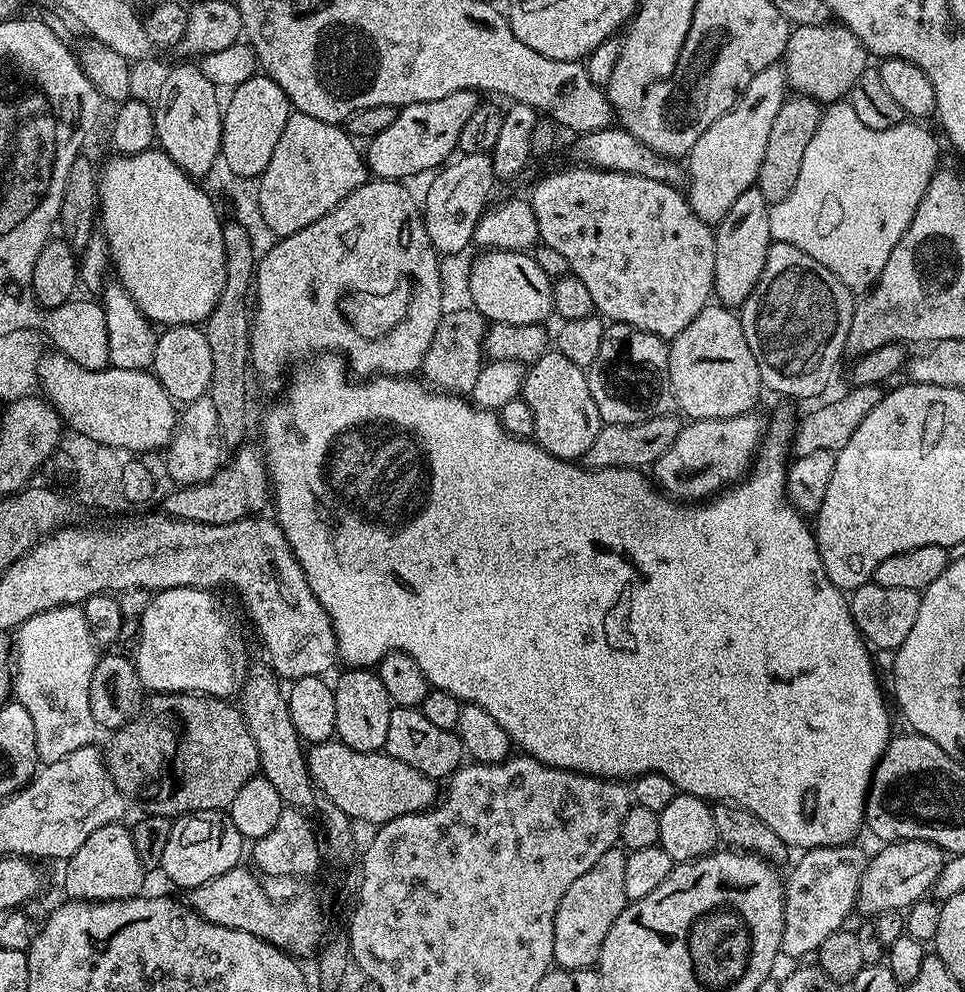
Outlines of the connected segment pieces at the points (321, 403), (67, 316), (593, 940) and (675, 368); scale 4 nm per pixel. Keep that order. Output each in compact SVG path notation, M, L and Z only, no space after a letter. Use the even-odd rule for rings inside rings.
M316 354L316 355L313 355L313 356L312 356L312 357L311 357L311 359L309 359L309 360L308 360L308 361L307 361L307 362L304 362L304 363L301 363L301 364L300 364L300 365L299 365L299 367L297 367L297 368L296 368L296 369L295 369L295 371L296 371L296 370L297 370L297 372L296 372L296 373L294 373L294 374L293 374L293 376L292 376L292 381L290 381L290 382L289 382L289 384L288 384L288 389L286 389L286 390L285 390L285 392L284 392L284 397L282 397L282 398L281 398L281 400L280 400L280 401L278 401L278 402L277 402L277 404L272 404L272 405L270 405L270 406L269 406L269 408L268 408L268 409L266 409L266 410L265 410L265 412L264 412L264 421L262 421L262 422L261 422L261 424L260 424L260 428L261 428L261 430L262 430L262 431L264 431L264 444L263 444L263 443L262 443L262 451L263 451L263 453L264 453L264 461L265 461L265 462L266 462L266 466L267 466L267 467L268 467L268 478L269 478L269 481L270 481L270 496L271 496L271 499L272 499L272 500L273 500L273 501L274 501L274 508L275 508L275 504L276 504L276 513L274 513L274 519L275 519L275 521L276 521L276 523L277 523L277 524L279 524L279 525L280 525L280 529L281 529L281 530L282 530L282 531L283 531L283 532L284 532L284 537L285 537L285 538L286 538L286 542L290 542L290 546L291 546L291 547L292 547L292 552L293 552L293 553L294 553L294 555L295 555L295 556L296 556L296 557L297 557L297 558L298 558L298 562L299 562L299 563L300 563L300 565L301 565L301 566L302 566L302 570L303 570L303 571L304 571L304 573L305 573L305 574L306 574L306 582L307 582L307 583L308 583L308 585L309 585L309 586L310 586L310 590L311 590L311 591L312 591L312 593L313 593L313 594L314 594L314 598L318 598L318 602L319 602L319 603L320 603L320 605L321 605L321 606L322 606L322 610L326 610L326 614L327 614L327 615L328 615L328 617L329 617L329 618L330 618L330 622L331 622L331 623L332 623L332 625L333 625L333 626L334 626L334 634L335 634L335 635L336 635L336 651L337 651L337 653L338 653L338 656L339 656L339 659L340 659L340 660L341 660L341 661L343 661L343 660L345 660L345 662L346 662L346 663L348 663L348 664L345 664L345 665L348 665L348 666L351 666L351 667L352 667L352 668L367 668L367 669L371 669L371 668L372 668L372 667L373 667L373 666L376 666L376 665L379 665L379 662L380 662L380 659L382 659L382 657L384 657L384 656L385 656L385 654L387 654L387 652L405 652L405 653L406 653L406 654L410 654L410 658L414 658L414 662L418 662L418 666L419 666L419 668L420 668L420 669L422 669L422 674L426 674L426 678L427 678L427 679L428 679L428 683L429 683L429 685L431 685L431 687L432 687L432 688L441 688L441 689L442 689L442 690L446 690L446 691L447 691L447 692L449 692L449 693L450 693L450 694L454 694L454 698L458 698L458 699L459 699L459 700L461 700L461 702L463 702L463 703L465 703L465 704L473 704L473 705L474 705L474 706L482 706L482 707L483 707L483 708L484 708L484 709L485 709L485 710L486 710L486 714L490 714L490 715L491 715L491 716L493 716L493 718L494 718L494 722L498 722L498 726L502 726L502 730L506 730L506 734L507 734L507 735L508 735L508 737L509 737L509 738L511 738L511 740L512 740L512 742L513 742L513 745L515 745L515 747L516 747L516 748L517 748L517 749L519 749L519 751L520 751L520 752L521 752L521 753L523 753L523 755L525 755L525 756L533 756L533 758L535 758L535 759L536 759L536 760L537 760L537 761L538 761L538 762L542 762L542 763L543 763L543 764L549 764L549 765L550 765L550 766L554 766L554 767L555 767L555 768L565 768L565 769L566 769L566 770L570 770L570 771L571 771L571 772L585 772L585 773L586 773L586 774L587 774L587 776L603 776L603 777L605 777L605 778L635 778L635 777L638 777L638 776L641 776L641 775L642 775L642 774L646 774L646 773L647 773L647 772L657 772L657 773L658 773L658 774L666 774L666 778L670 778L670 782L674 782L674 786L675 786L675 787L676 787L676 788L677 788L677 789L678 789L678 790L679 790L679 791L680 791L680 792L681 792L681 793L683 793L683 795L686 795L686 796L696 796L696 797L698 797L698 798L699 798L699 800L706 800L706 801L709 801L709 802L731 802L731 803L732 803L732 804L733 804L733 805L735 805L735 807L737 807L737 808L745 808L745 809L746 809L746 810L750 810L750 811L751 811L751 812L752 812L752 813L754 813L754 814L755 814L755 816L757 816L757 817L758 817L758 818L762 818L762 822L766 822L766 826L770 826L770 830L774 830L774 834L778 834L778 838L782 838L782 842L783 842L783 843L784 843L784 844L787 844L787 845L788 845L788 847L789 847L789 849L792 849L792 850L796 850L796 848L798 848L798 849L797 849L797 850L807 850L807 849L809 849L809 848L816 848L816 847L842 847L842 845L844 845L844 844L849 844L849 845L851 845L851 844L852 844L852 843L853 843L853 841L855 841L855 840L856 840L856 838L855 838L855 836L856 836L856 835L858 835L858 834L859 834L859 832L860 832L860 828L861 828L861 832L862 832L862 829L863 829L863 828L864 828L864 827L865 827L865 823L864 823L864 803L865 803L865 802L866 802L866 798L867 798L867 797L868 797L868 786L869 786L869 784L871 784L871 782L872 782L872 775L873 775L873 774L874 774L874 770L875 770L875 769L876 769L876 763L877 763L877 762L879 762L879 761L880 761L880 759L881 759L881 758L882 758L882 754L883 754L883 753L884 753L884 751L885 751L885 750L886 750L886 746L887 746L887 745L888 745L888 742L889 742L889 739L890 739L890 737L891 737L891 736L892 736L892 735L893 735L893 732L894 732L894 729L892 729L892 724L891 724L891 722L890 722L890 721L888 721L888 708L887 708L887 706L886 706L886 705L884 705L884 692L883 692L883 690L882 690L882 689L880 689L880 680L879 680L879 678L878 678L878 677L876 677L876 668L875 668L875 666L874 666L874 665L872 665L872 656L871 656L871 654L872 654L872 655L873 655L873 653L872 653L872 652L871 652L871 651L870 651L870 648L869 648L869 645L868 645L868 644L867 644L867 643L866 643L866 641L865 641L865 639L864 639L864 637L863 637L863 636L861 636L861 635L860 635L860 631L858 631L858 630L857 630L857 628L856 628L856 623L855 623L855 622L854 622L854 618L853 618L853 617L852 617L852 611L850 611L850 609L848 609L848 601L849 601L849 597L848 597L848 596L847 596L847 595L845 595L845 593L844 593L844 592L843 592L843 591L842 591L842 590L841 590L841 588L839 588L839 587L838 587L838 586L834 586L834 582L830 582L830 578L829 578L829 577L828 577L828 575L827 575L827 574L826 574L826 570L825 570L825 569L824 569L824 567L823 567L823 566L822 566L822 558L821 558L821 557L820 557L820 555L819 555L819 554L818 554L818 546L817 546L817 545L816 545L816 537L815 537L815 535L814 535L814 532L813 532L813 529L812 529L812 528L811 528L811 527L810 527L810 524L809 524L809 521L808 521L808 520L807 520L807 519L805 519L805 517L803 517L803 516L801 516L801 515L800 515L800 513L799 513L799 512L797 512L797 511L796 511L796 509L795 509L795 508L793 508L793 507L792 507L792 503L790 503L790 501L788 501L788 489L787 489L787 486L788 486L788 465L789 465L789 463L790 463L790 448L789 448L789 445L791 445L791 444L792 444L792 443L793 443L793 440L794 440L794 420L791 420L791 418L790 418L790 417L788 417L788 416L787 416L787 414L786 414L786 413L784 413L784 412L780 412L780 413L778 413L778 414L777 414L777 416L776 416L776 417L774 417L774 418L773 418L773 420L772 420L772 421L771 421L771 420L770 420L770 419L769 419L769 420L768 420L768 421L767 421L767 424L766 424L766 427L765 427L765 430L764 430L764 438L763 438L763 441L762 441L762 443L761 443L761 445L760 445L760 451L759 451L759 453L758 453L758 455L757 455L757 457L756 457L756 459L755 459L755 460L753 460L753 462L752 462L752 466L751 466L751 469L750 469L750 474L748 474L748 475L745 475L745 476L744 476L744 477L743 477L743 479L741 479L741 480L740 480L740 481L739 481L739 482L737 482L737 483L735 483L735 484L733 484L733 485L731 485L731 486L729 486L729 487L727 487L727 488L725 488L725 489L724 489L724 491L723 491L723 492L721 492L721 493L719 493L719 495L717 495L717 496L716 496L716 497L715 497L715 498L709 498L709 499L707 499L707 500L705 500L705 501L703 501L703 502L677 502L677 501L675 501L675 500L673 500L673 499L671 499L671 498L669 498L669 497L667 497L667 496L665 496L665 495L664 495L664 493L663 493L663 492L661 492L661 491L660 491L660 489L659 489L659 487L657 487L657 485L656 485L656 484L655 484L655 483L653 483L653 481L652 481L652 480L651 480L651 479L649 479L649 477L648 477L648 476L647 476L647 475L645 475L645 476L646 476L646 477L644 477L644 476L643 476L643 475L644 475L644 474L645 474L645 473L644 473L644 472L643 472L643 471L641 471L641 469L638 469L638 468L586 468L586 467L583 467L583 466L581 466L581 465L580 465L580 464L579 464L579 463L576 463L576 462L573 462L573 461L571 461L571 460L560 460L560 459L559 459L559 458L558 458L558 457L557 457L557 456L551 456L551 454L549 454L549 453L548 453L548 451L547 451L547 450L545 450L545 448L541 448L541 447L540 447L540 445L539 445L539 444L537 444L537 443L535 443L535 442L533 442L533 441L532 441L532 440L531 440L531 439L528 439L528 438L521 438L521 437L518 437L518 436L512 436L512 435L510 435L510 433L508 433L508 432L507 432L507 431L506 431L506 430L505 430L505 429L504 429L504 428L503 428L503 426L502 426L502 425L500 425L500 418L499 418L499 415L497 415L497 413L496 413L496 412L495 412L495 411L492 411L492 410L489 410L489 409L487 409L487 408L477 408L477 407L476 407L476 405L475 405L475 404L473 404L473 403L471 403L471 402L469 402L469 401L468 401L468 400L467 400L467 399L465 399L465 397L464 397L464 396L463 396L463 395L460 395L460 394L449 394L449 393L446 393L446 392L441 392L441 391L439 391L439 390L433 390L433 389L432 389L432 388L431 388L431 387L429 387L429 385L428 385L428 384L427 384L427 383L424 383L424 382L421 382L421 381L420 381L420 380L419 380L419 379L417 379L417 380L418 380L418 381L416 381L416 378L405 378L405 377L403 377L403 376L382 376L382 375L379 375L379 376L374 376L374 377L371 377L371 378L364 378L364 379L361 379L361 380L360 380L360 381L359 381L359 382L356 382L356 383L360 383L360 384L351 384L351 382L350 382L350 381L348 381L348 376L349 376L349 377L350 377L350 372L349 372L349 369L348 369L348 368L347 368L347 367L346 367L346 364L345 364L345 361L344 361L344 360L343 360L343 359L341 359L341 357L340 357L340 356L339 356L339 355L336 355L336 354Z
M73 298L63 303L62 306L43 309L35 299L30 302L30 316L27 319L26 324L18 325L18 329L30 329L34 331L41 330L43 335L48 336L49 340L53 343L53 349L55 351L63 353L64 356L74 361L76 365L80 365L83 368L89 368L95 372L101 371L106 368L109 358L109 331L106 330L106 320L103 305L90 301L93 299L84 298L88 300L79 300L79 298Z
M617 846L606 850L582 878L574 878L570 890L562 894L558 910L554 914L554 954L553 961L562 968L592 968L600 959L602 942L614 926L614 918L630 902L626 898L626 852Z
M709 303L708 307L702 310L702 314L698 314L698 318L694 318L694 322L690 322L686 330L682 330L682 334L671 337L668 369L675 407L681 408L692 420L741 416L743 412L753 411L757 407L755 404L760 400L762 381L754 350L750 350L750 342L746 342L739 315L733 309L725 308L719 303Z

